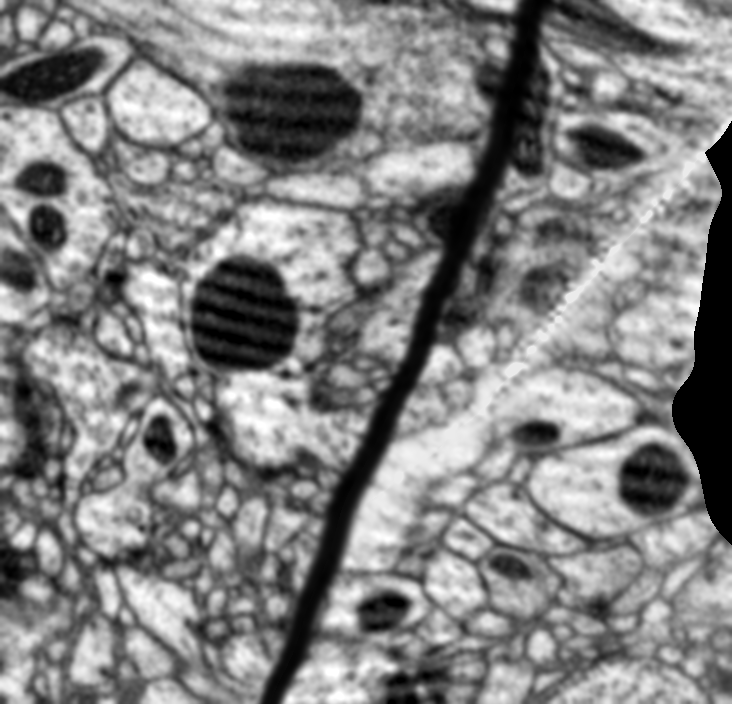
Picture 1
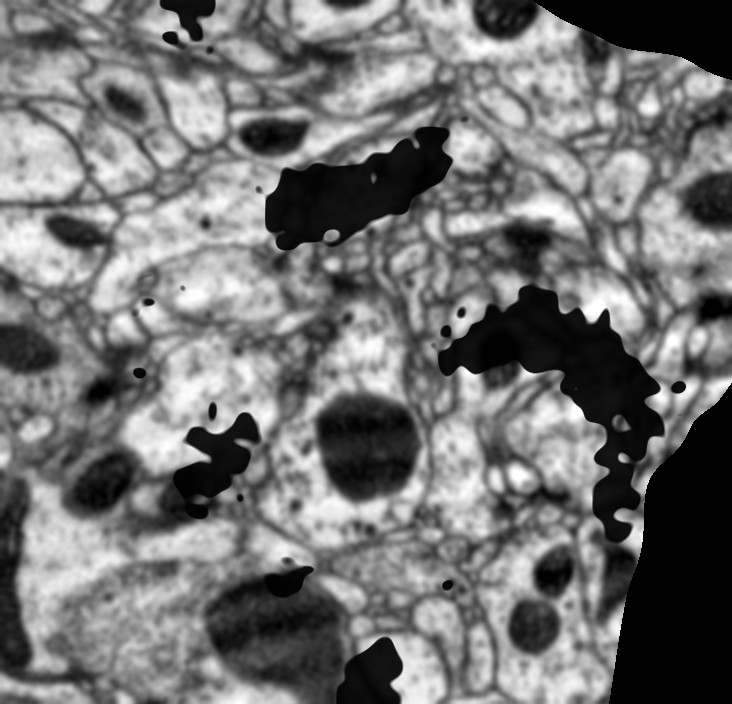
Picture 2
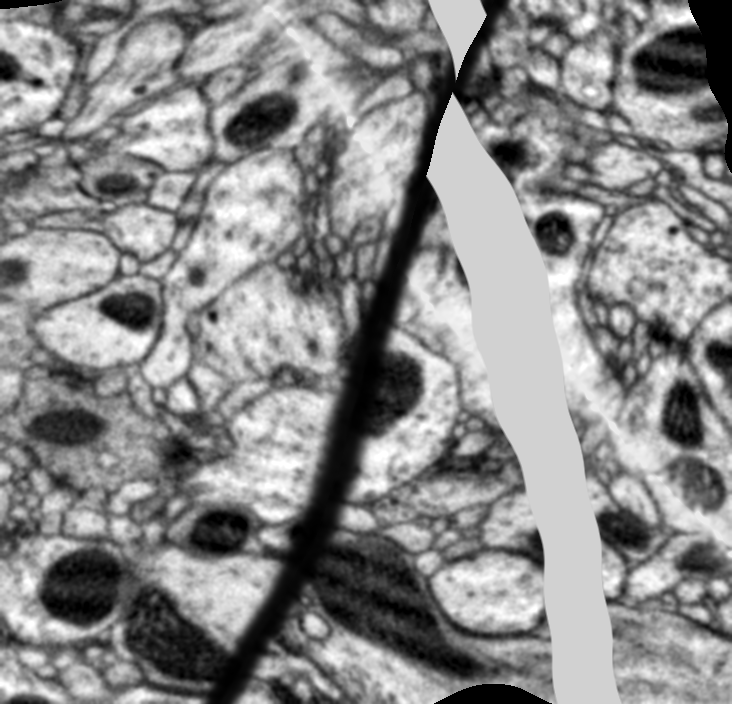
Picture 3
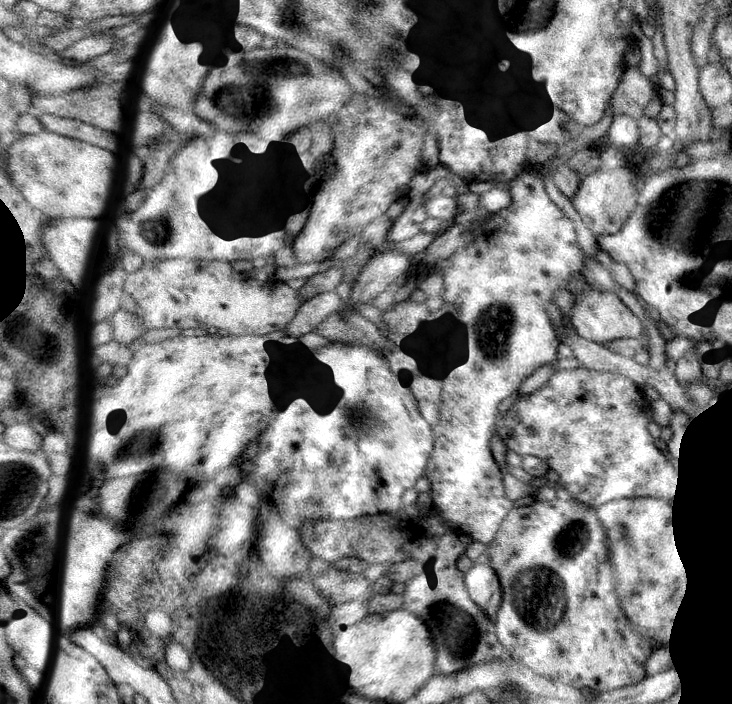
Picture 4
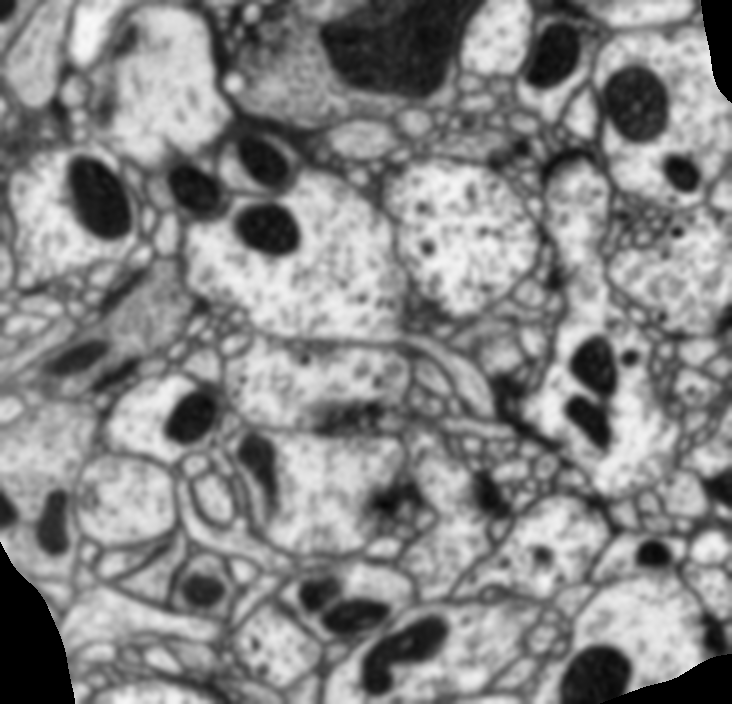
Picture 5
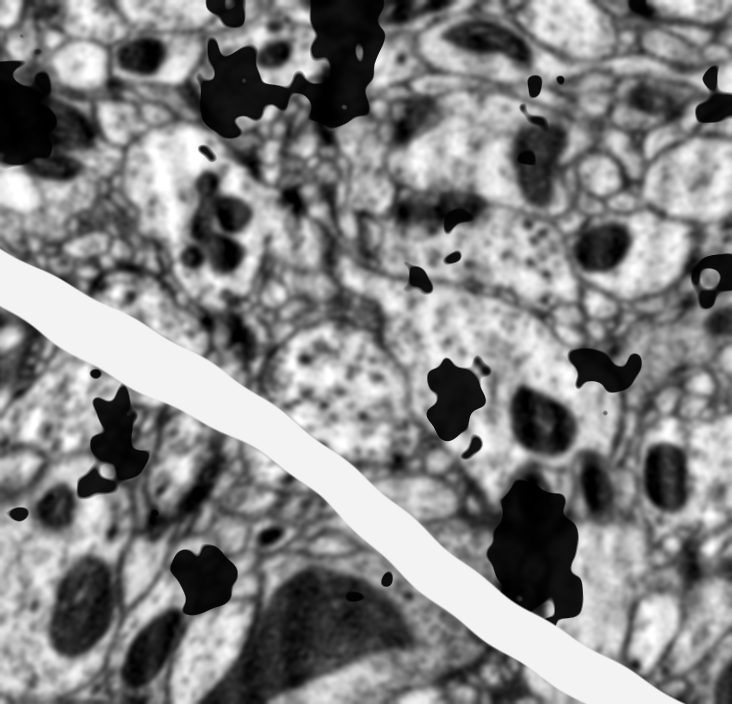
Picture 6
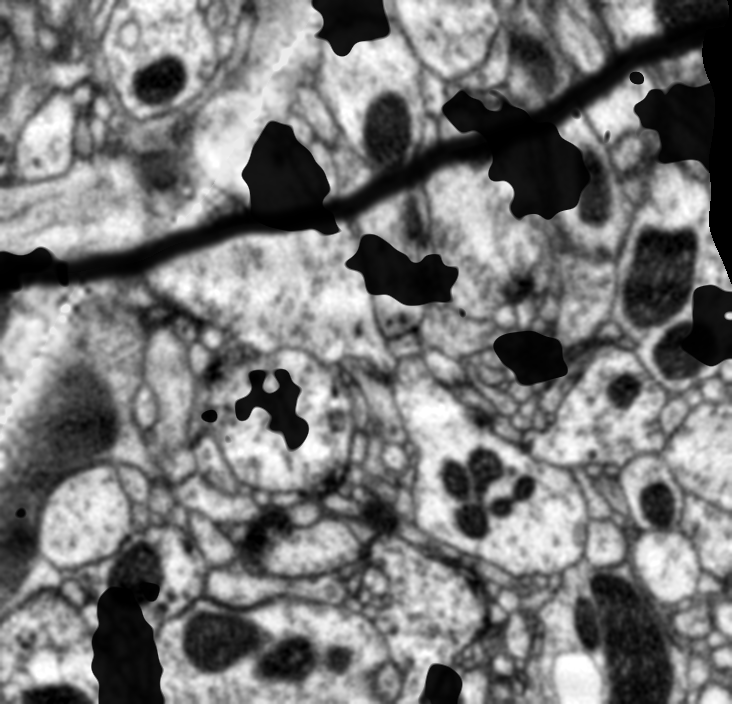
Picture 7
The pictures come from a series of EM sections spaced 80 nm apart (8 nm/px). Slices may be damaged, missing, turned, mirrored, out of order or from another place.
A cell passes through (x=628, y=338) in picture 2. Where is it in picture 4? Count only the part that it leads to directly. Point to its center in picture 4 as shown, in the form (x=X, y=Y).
(x=602, y=314)

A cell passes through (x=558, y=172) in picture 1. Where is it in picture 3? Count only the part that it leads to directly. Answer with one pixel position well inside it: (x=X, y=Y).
(x=86, y=524)

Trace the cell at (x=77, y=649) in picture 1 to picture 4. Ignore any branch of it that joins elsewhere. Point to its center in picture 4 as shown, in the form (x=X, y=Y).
(x=605, y=199)

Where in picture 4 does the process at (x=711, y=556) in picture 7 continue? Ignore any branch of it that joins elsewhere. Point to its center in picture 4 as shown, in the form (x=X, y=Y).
(x=633, y=91)

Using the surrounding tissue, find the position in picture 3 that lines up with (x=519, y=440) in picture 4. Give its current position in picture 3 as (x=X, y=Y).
(x=606, y=299)

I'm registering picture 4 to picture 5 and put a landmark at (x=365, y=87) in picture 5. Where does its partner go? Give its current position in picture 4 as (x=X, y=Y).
(x=237, y=604)

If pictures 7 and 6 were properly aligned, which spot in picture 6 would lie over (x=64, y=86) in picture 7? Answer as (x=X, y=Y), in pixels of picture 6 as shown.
(x=699, y=579)

